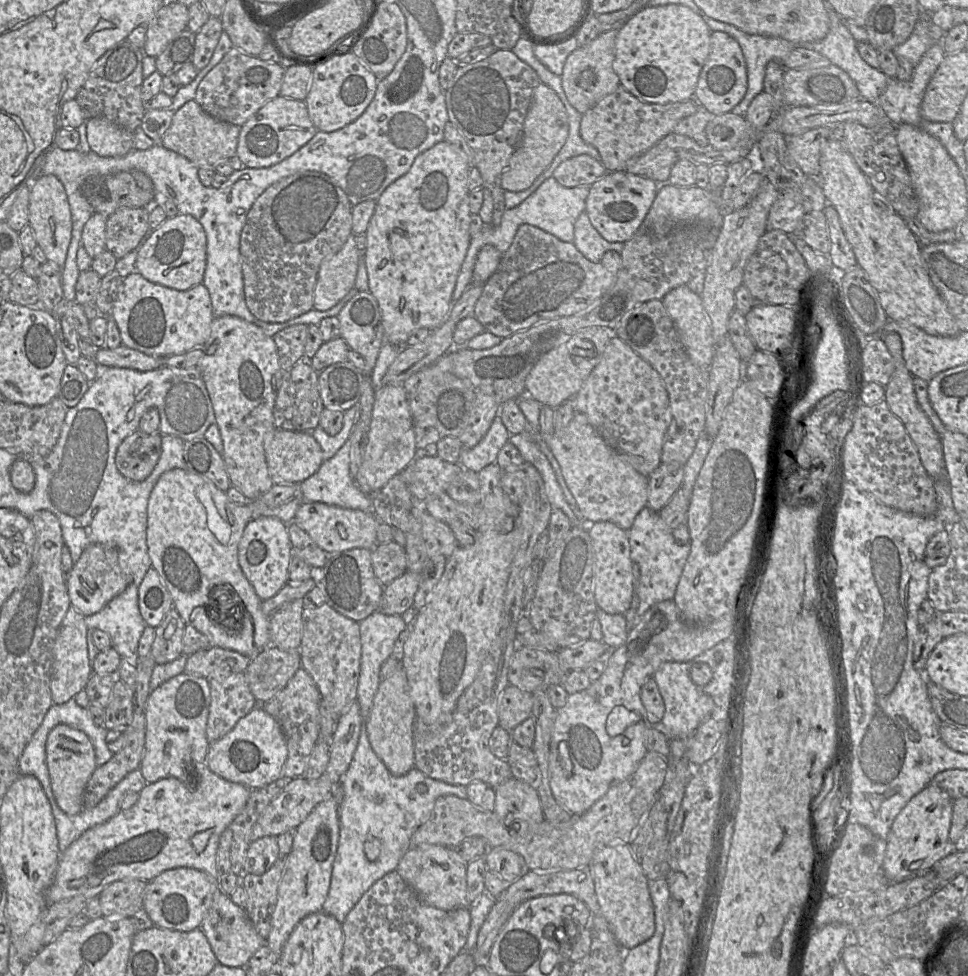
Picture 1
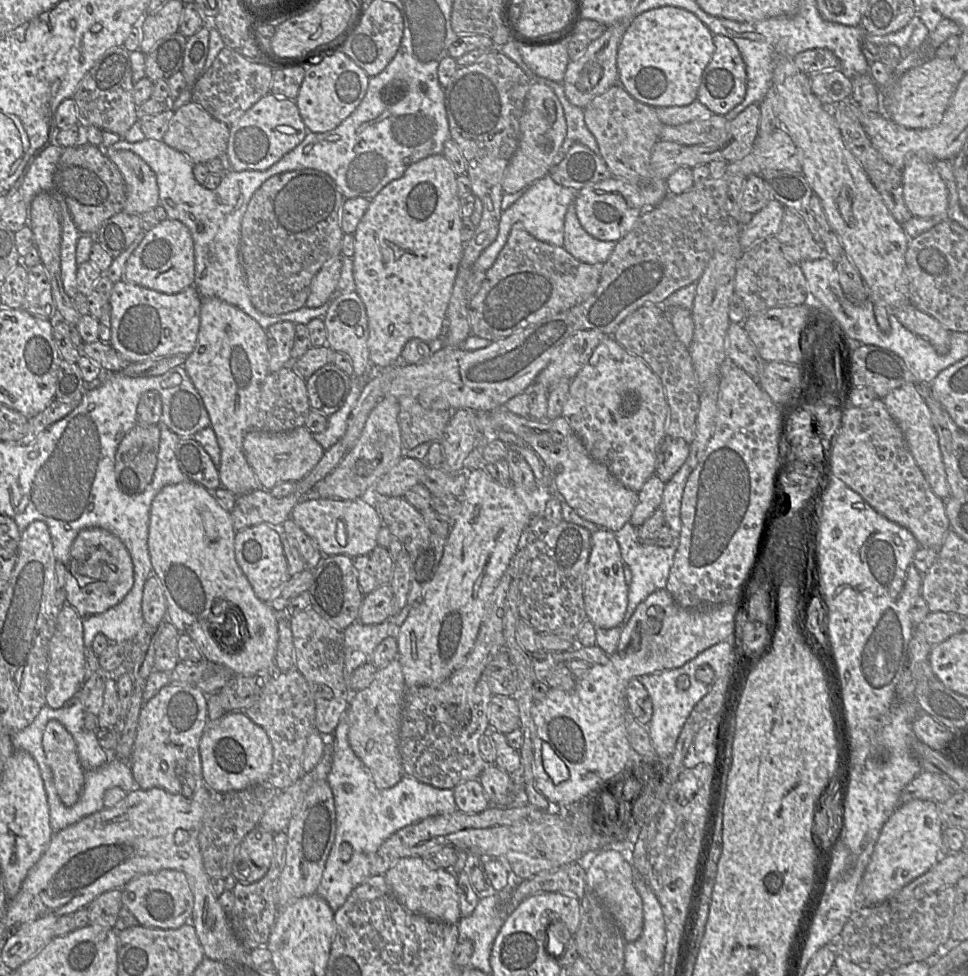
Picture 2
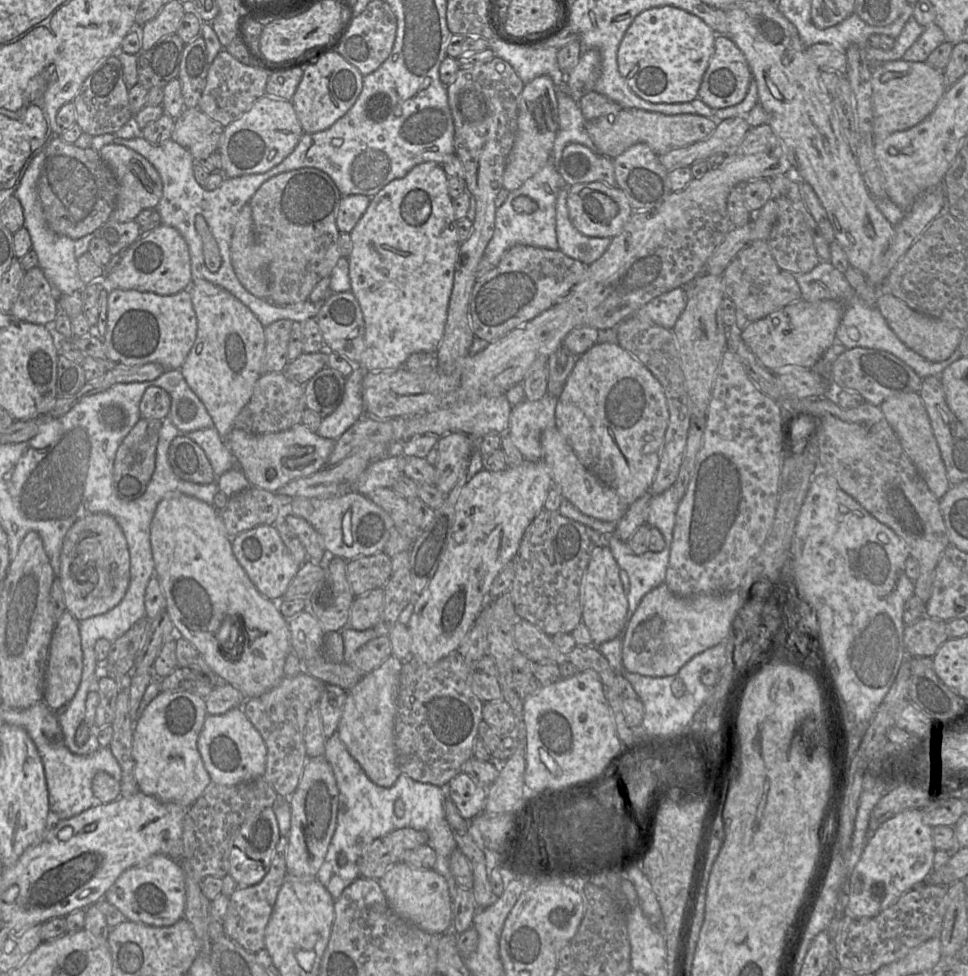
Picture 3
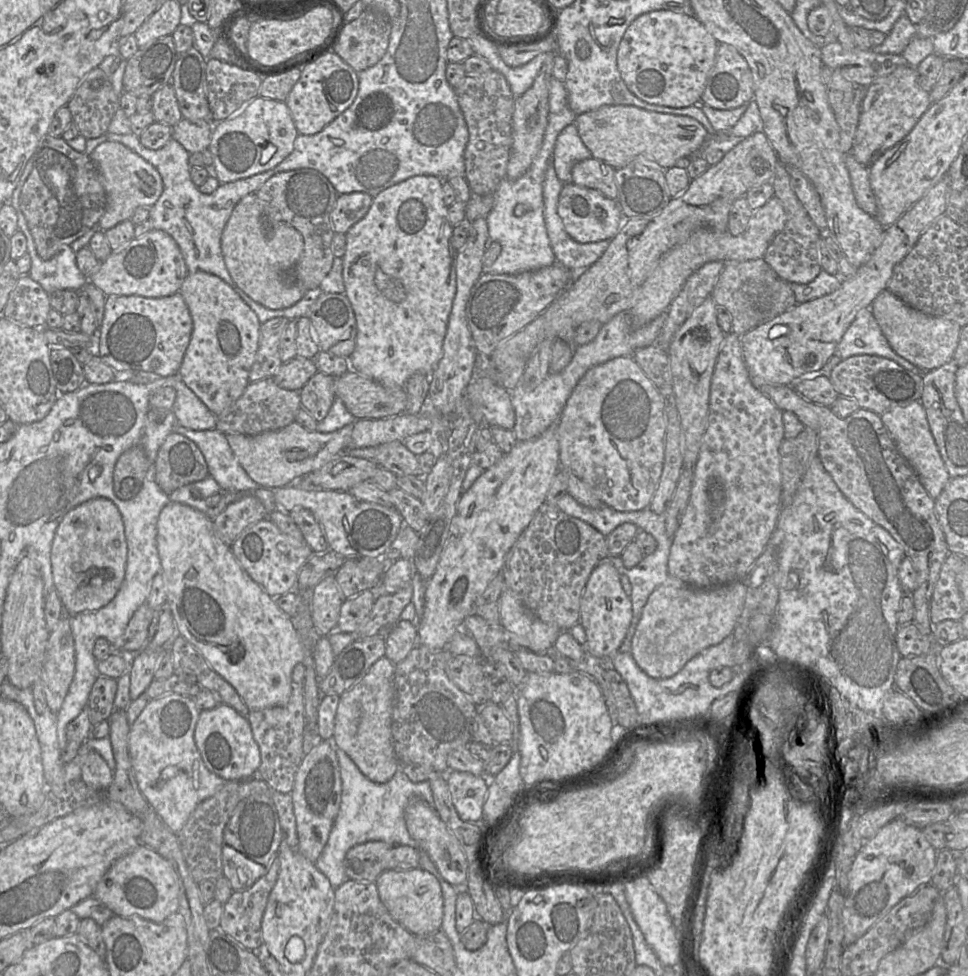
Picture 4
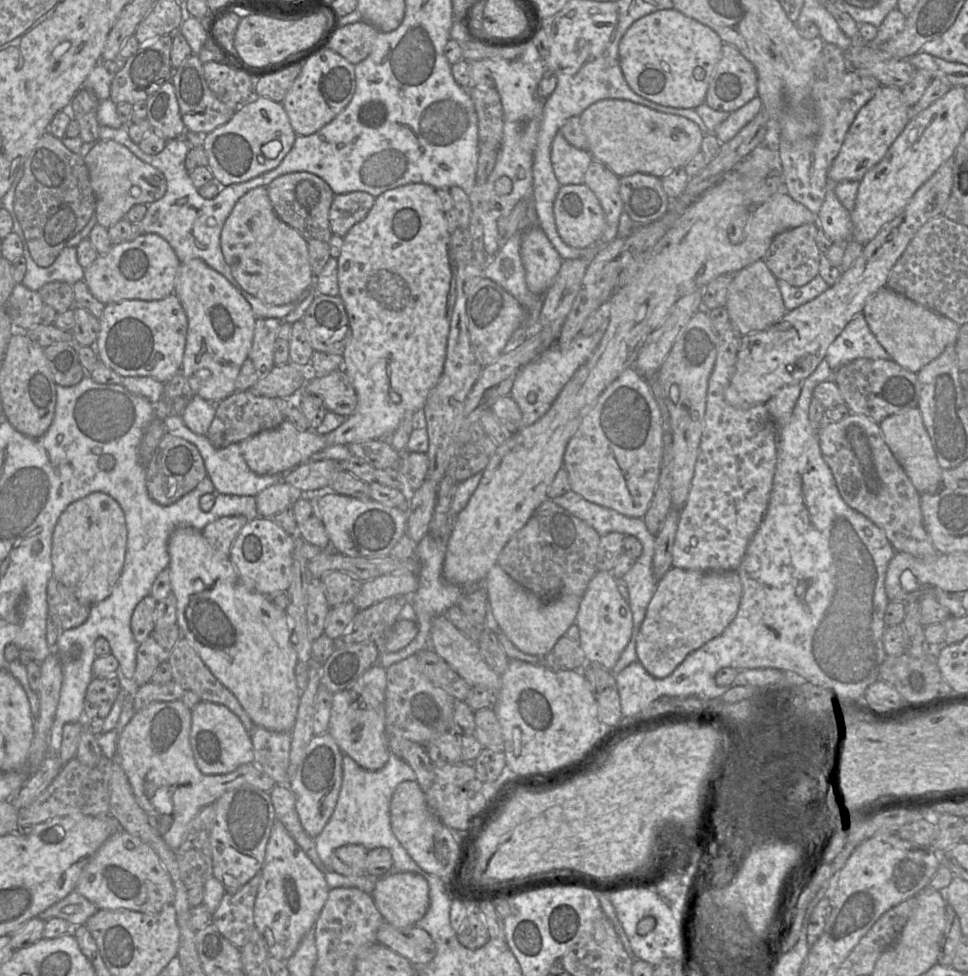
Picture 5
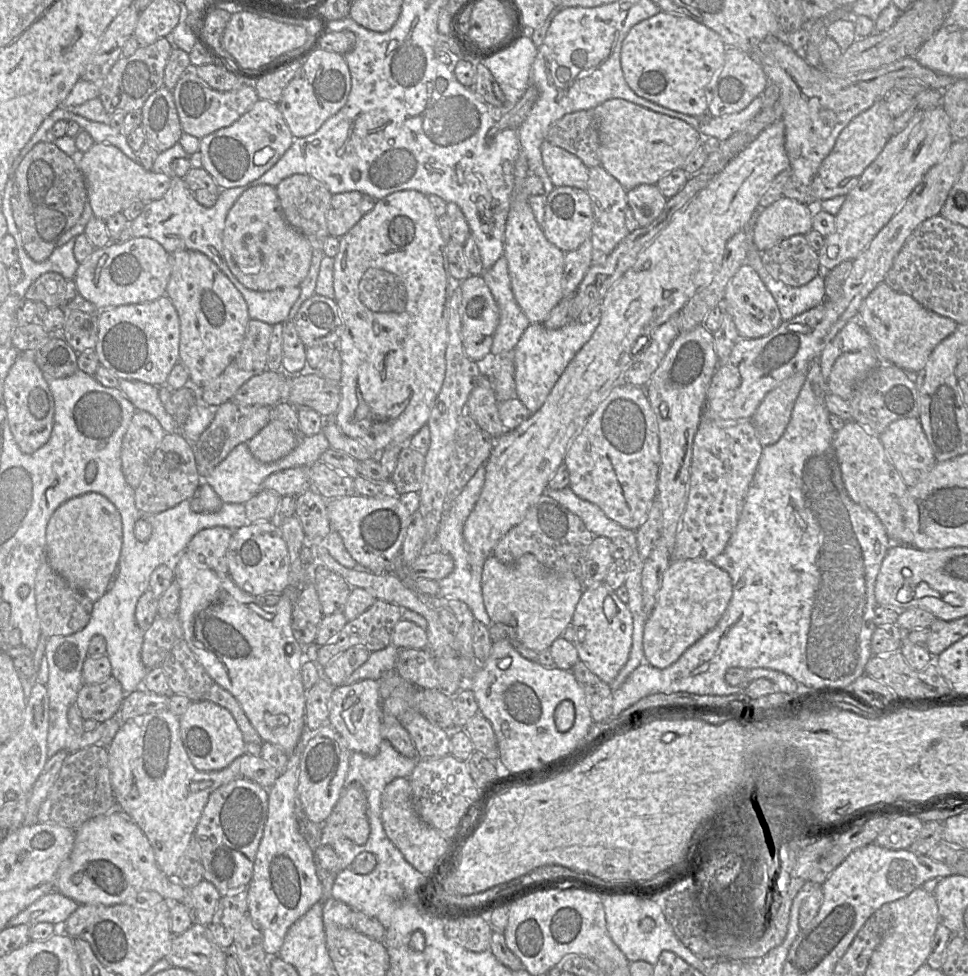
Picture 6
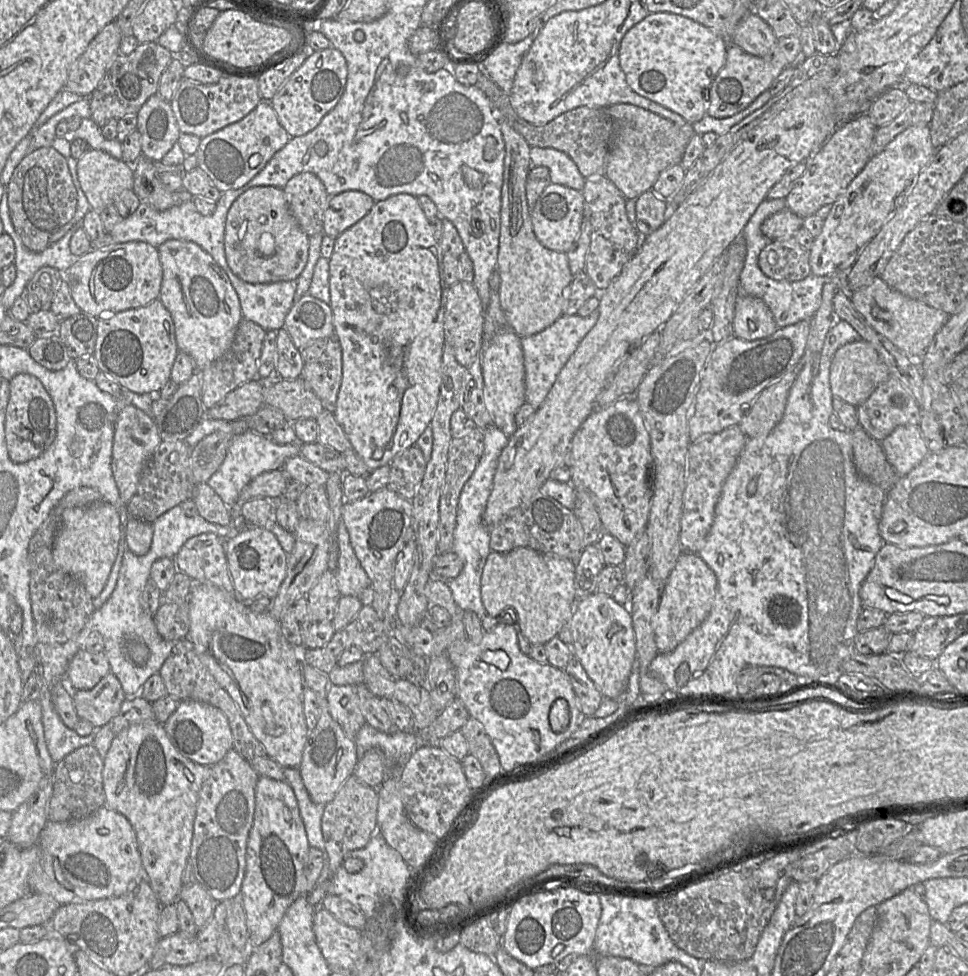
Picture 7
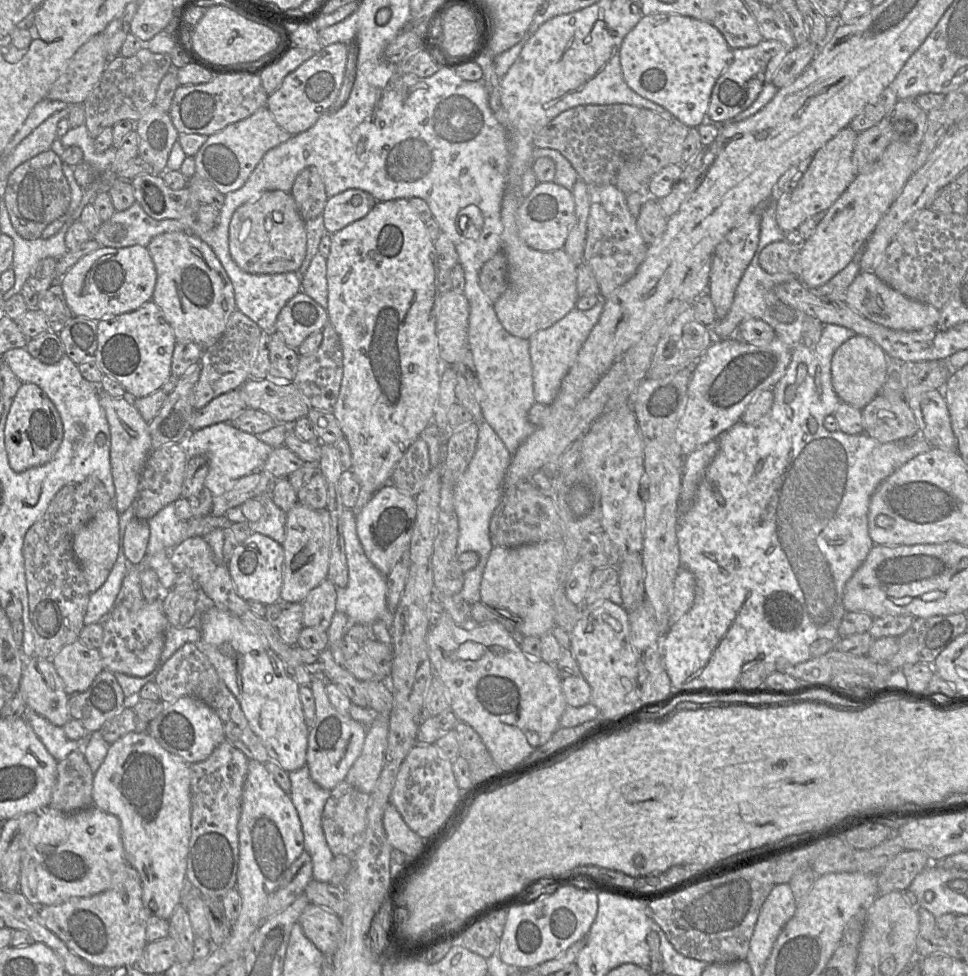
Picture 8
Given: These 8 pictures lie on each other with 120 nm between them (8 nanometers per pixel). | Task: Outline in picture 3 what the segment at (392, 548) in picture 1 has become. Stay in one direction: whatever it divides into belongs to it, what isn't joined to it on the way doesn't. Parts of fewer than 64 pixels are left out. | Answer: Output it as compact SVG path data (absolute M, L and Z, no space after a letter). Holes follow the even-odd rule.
M384 551L348 561L346 578L354 596L383 588L392 575L391 561Z

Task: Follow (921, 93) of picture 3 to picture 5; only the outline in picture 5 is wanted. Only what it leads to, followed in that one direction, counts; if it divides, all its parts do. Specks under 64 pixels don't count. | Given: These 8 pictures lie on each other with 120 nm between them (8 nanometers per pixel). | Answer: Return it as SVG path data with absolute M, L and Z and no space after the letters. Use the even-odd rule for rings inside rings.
M881 85L873 98L857 113L847 131L841 149L828 169L828 181L834 184L842 181L860 182L864 175L881 161L906 127L910 121L908 110L900 88Z

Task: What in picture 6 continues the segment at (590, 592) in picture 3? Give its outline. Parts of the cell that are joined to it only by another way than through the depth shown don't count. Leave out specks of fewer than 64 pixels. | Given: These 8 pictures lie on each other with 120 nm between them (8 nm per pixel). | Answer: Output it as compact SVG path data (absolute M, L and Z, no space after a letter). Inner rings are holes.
M604 582L591 588L584 588L576 605L571 626L574 629L572 643L578 651L579 659L602 681L612 683L626 664L632 646L633 619L628 605L623 603L615 591ZM606 597L611 597L618 609L617 615L612 620L609 620L603 611Z

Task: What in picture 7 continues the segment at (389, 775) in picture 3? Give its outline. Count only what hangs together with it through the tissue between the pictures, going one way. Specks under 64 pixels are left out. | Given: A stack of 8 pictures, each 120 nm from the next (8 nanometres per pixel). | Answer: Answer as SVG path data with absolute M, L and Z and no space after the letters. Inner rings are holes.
M329 685L327 693L329 712L344 730L346 735L355 738L361 727L366 724L360 709L356 685Z

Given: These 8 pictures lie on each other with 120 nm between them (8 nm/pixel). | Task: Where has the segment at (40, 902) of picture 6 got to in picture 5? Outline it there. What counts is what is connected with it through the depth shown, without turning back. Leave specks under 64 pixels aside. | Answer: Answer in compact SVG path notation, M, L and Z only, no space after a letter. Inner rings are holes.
M76 891L71 892L64 899L52 905L38 915L39 919L48 921L60 918L72 926L81 926L98 911L98 908Z

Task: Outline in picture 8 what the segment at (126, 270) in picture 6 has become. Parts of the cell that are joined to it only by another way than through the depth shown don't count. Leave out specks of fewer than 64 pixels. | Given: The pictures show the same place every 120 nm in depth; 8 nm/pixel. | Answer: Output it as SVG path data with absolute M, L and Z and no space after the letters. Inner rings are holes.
M100 247L82 257L62 277L66 302L75 317L100 321L135 311L152 300L157 273L146 247Z

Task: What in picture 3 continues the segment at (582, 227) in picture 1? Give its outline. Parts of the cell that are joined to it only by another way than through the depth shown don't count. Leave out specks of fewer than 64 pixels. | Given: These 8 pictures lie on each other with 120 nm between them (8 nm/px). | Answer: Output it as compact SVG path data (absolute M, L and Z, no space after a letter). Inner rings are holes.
M567 186L561 189L556 201L558 249L568 257L589 266L605 253L611 238L588 237L573 226L568 214L567 189Z

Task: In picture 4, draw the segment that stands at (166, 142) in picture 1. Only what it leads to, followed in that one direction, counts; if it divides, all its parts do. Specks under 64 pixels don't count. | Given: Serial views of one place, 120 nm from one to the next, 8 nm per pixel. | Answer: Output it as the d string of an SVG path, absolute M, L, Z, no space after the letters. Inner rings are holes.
M182 118L173 126L172 139L177 140L190 154L209 148L213 122L192 122Z

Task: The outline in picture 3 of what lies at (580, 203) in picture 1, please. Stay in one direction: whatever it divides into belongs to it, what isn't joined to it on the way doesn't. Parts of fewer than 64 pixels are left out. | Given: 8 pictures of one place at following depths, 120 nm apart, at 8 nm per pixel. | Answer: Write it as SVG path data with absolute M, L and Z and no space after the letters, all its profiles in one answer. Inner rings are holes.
M549 161L521 187L509 192L505 202L496 210L494 234L484 252L484 257L490 264L494 267L497 266L505 252L516 245L527 245L549 250L558 249L556 201L559 192L565 186L564 180L557 169ZM519 196L526 196L535 201L537 210L530 214L516 212L513 208L513 202Z

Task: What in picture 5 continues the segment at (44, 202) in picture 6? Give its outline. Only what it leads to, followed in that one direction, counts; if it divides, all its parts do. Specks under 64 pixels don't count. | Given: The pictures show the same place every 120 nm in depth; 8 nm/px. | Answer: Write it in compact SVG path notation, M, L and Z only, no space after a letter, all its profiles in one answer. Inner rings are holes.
M45 132L39 139L39 141L36 143L32 151L30 152L29 156L27 157L25 163L24 163L24 173L22 176L22 179L18 183L18 186L16 188L15 194L14 194L14 211L16 213L17 219L20 223L20 226L23 230L24 236L27 241L28 249L30 252L30 255L34 262L39 267L49 267L54 263L54 261L59 256L60 252L67 247L67 243L75 237L80 231L84 229L84 227L89 222L90 218L93 216L96 210L96 197L94 194L94 191L92 189L91 183L90 183L90 175L88 168L84 162L84 159L79 155L75 154L72 151L70 151L62 142L61 139L56 138L53 136L50 132Z

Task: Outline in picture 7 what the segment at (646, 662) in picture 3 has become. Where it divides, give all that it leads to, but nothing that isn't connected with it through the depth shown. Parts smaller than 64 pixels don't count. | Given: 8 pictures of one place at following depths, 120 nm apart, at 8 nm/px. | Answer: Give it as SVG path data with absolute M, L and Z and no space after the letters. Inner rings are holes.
M683 552L662 586L661 599L654 616L655 642L659 653L673 651L710 613L718 590L713 570L696 553Z

